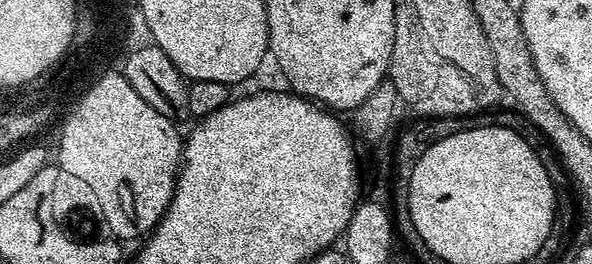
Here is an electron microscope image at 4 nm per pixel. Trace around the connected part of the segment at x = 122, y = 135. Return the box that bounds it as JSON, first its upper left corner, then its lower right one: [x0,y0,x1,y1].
[58,72,182,240]

